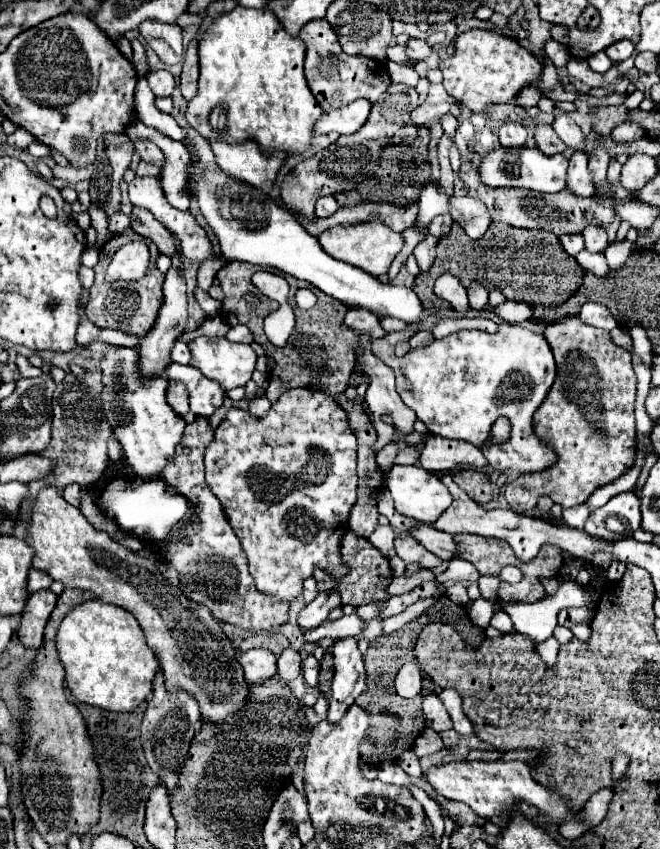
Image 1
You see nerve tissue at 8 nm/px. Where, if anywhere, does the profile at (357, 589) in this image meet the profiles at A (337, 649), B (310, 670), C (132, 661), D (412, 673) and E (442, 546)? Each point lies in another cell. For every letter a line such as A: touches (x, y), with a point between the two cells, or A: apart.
A: apart
B: apart
C: apart
D: apart
E: apart

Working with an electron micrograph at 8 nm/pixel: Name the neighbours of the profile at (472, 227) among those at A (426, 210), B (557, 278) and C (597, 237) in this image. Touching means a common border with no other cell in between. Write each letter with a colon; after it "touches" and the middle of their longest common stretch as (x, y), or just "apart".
A: touches (447, 204)
B: touches (468, 234)
C: apart

